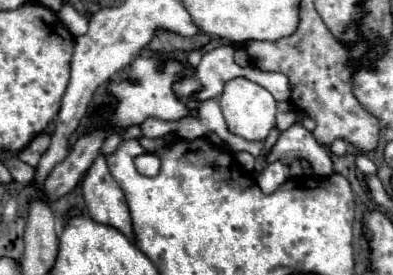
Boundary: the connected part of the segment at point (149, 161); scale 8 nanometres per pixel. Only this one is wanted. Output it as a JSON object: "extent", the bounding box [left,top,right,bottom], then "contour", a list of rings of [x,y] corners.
{"extent":[135,154,159,178],"contour":[[[141,154],[135,158],[135,166],[141,174],[153,178],[157,172],[159,172],[159,162],[157,162],[157,156],[155,154]]]}

